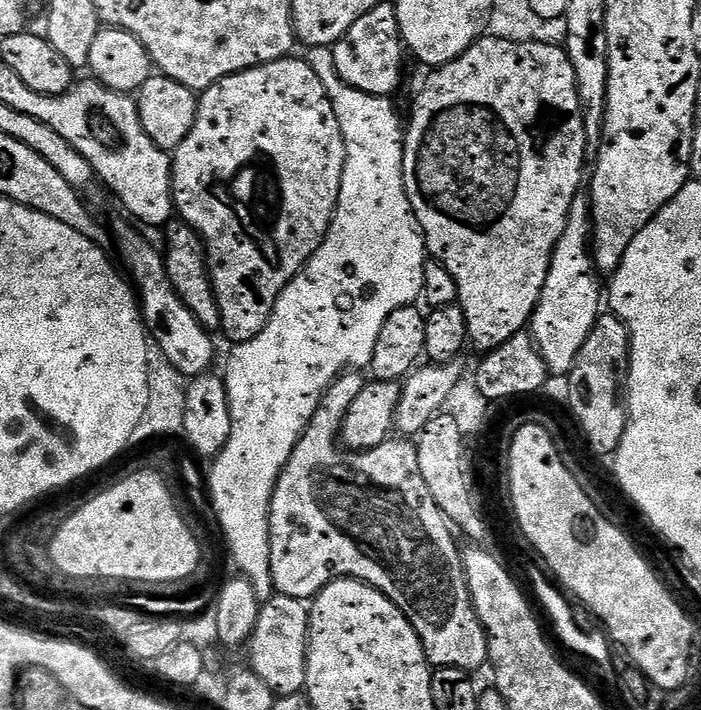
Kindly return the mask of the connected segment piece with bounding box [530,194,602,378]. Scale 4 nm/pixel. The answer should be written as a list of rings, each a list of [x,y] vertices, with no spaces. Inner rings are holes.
[[[578,194],[570,206],[566,230],[554,248],[546,286],[542,298],[532,315],[530,335],[536,341],[536,349],[542,354],[549,373],[553,377],[567,377],[571,372],[590,330],[594,330],[602,315],[602,280],[592,259],[590,237],[592,234],[592,210],[587,195]]]

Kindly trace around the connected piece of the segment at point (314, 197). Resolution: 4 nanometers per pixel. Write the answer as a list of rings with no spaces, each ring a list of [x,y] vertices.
[[[285,58],[283,60],[275,60],[269,64],[259,64],[256,68],[247,68],[241,72],[235,72],[230,74],[226,78],[222,78],[216,84],[210,85],[209,88],[204,89],[199,93],[198,103],[196,106],[196,117],[194,118],[194,126],[190,130],[190,134],[186,134],[186,138],[176,148],[174,155],[172,156],[172,202],[175,211],[178,213],[179,219],[183,223],[188,224],[200,235],[201,240],[204,241],[204,251],[206,253],[206,259],[208,262],[208,271],[212,278],[212,289],[216,295],[216,301],[218,302],[218,310],[220,311],[220,327],[223,335],[228,335],[232,342],[243,342],[245,340],[253,340],[266,326],[266,322],[270,318],[270,314],[274,310],[274,306],[278,302],[278,298],[282,294],[282,290],[295,278],[304,265],[312,259],[312,255],[320,248],[320,243],[324,241],[324,237],[328,234],[328,227],[332,225],[332,215],[336,212],[336,203],[338,202],[338,194],[340,193],[340,187],[342,186],[342,170],[344,169],[344,163],[346,162],[346,146],[344,145],[344,139],[342,138],[342,130],[340,129],[340,123],[338,118],[334,114],[334,106],[332,100],[326,94],[326,86],[322,86],[322,78],[318,78],[318,74],[314,74],[314,70],[310,70],[307,59],[300,58]]]

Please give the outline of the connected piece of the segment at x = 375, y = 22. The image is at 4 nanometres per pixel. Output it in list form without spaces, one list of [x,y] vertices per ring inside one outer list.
[[[381,2],[368,10],[331,46],[331,50],[334,54],[334,70],[338,70],[338,78],[342,78],[342,82],[354,86],[354,90],[362,90],[362,94],[391,97],[392,91],[400,84],[406,57],[395,3]]]

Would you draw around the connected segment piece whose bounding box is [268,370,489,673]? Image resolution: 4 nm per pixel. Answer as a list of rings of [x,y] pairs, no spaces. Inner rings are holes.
[[[349,370],[337,376],[335,382],[324,391],[324,397],[320,403],[320,408],[314,414],[314,418],[309,422],[304,435],[296,443],[294,454],[290,462],[284,467],[284,473],[280,475],[280,481],[276,484],[276,489],[272,495],[272,505],[268,511],[270,518],[270,570],[272,571],[272,587],[279,595],[286,598],[298,598],[308,602],[315,598],[329,583],[336,580],[360,580],[372,588],[377,588],[379,592],[384,592],[406,614],[406,618],[414,626],[418,638],[424,647],[424,653],[428,663],[433,669],[438,668],[461,668],[467,672],[475,673],[476,668],[480,668],[489,663],[488,659],[488,631],[484,628],[476,607],[470,594],[470,586],[466,578],[464,569],[464,553],[461,545],[456,545],[457,533],[450,523],[444,511],[434,502],[434,494],[430,494],[430,486],[426,486],[426,478],[422,478],[422,466],[418,462],[417,445],[412,442],[400,442],[404,444],[392,444],[385,442],[379,444],[377,448],[366,448],[363,450],[345,450],[342,447],[342,429],[344,419],[354,406],[354,400],[364,388],[366,380],[361,373],[356,370]]]

